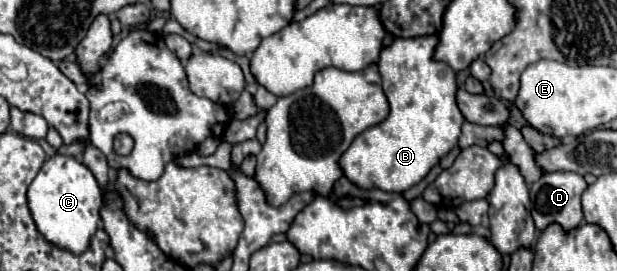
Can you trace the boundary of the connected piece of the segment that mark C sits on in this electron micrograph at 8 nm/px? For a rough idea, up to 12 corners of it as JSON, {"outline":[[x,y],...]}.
{"outline":[[53,155],[27,189],[37,231],[79,255],[103,193],[73,157]]}

